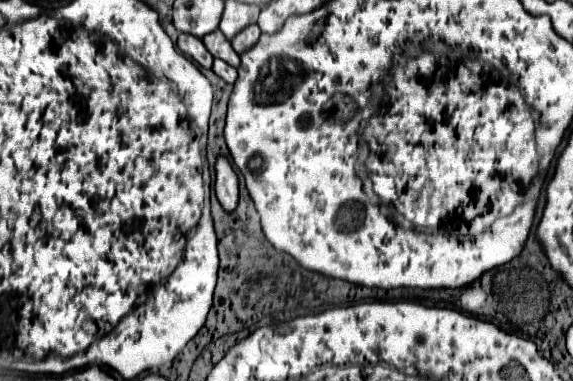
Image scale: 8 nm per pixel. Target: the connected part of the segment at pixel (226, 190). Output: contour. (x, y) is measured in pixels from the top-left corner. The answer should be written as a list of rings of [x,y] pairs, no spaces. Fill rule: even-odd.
[[[218,155],[214,169],[216,169],[216,181],[214,181],[216,197],[226,211],[234,211],[238,203],[238,175],[232,169],[228,157],[224,155]]]

